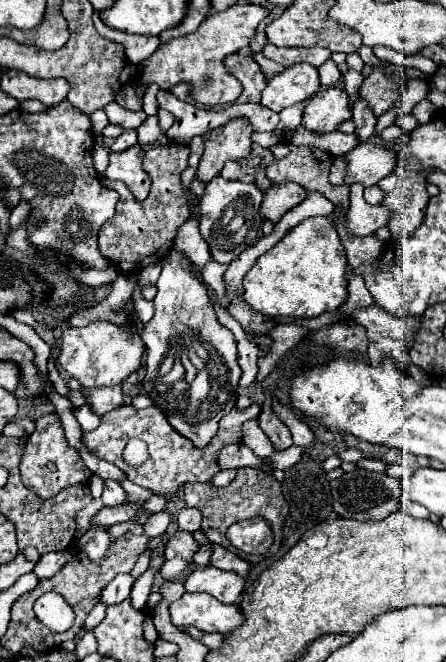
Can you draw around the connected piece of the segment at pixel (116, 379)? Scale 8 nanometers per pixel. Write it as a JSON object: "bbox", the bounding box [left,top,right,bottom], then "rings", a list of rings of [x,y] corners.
{"bbox":[57,321,145,387],"rings":[[[95,321],[81,329],[67,329],[61,337],[61,353],[57,355],[57,363],[75,377],[83,387],[103,387],[103,385],[119,385],[131,373],[139,371],[143,365],[145,343],[139,335],[131,333],[127,327],[119,327],[107,321]]]}

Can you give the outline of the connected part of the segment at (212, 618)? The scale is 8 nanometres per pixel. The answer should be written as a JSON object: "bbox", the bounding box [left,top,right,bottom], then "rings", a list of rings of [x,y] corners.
{"bbox":[169,593,243,633],"rings":[[[185,593],[169,605],[169,613],[175,627],[197,627],[205,633],[229,633],[243,623],[237,605],[223,605],[209,593]]]}

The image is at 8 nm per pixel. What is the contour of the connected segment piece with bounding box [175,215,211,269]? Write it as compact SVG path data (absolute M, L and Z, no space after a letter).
M193 215L179 227L179 233L175 237L175 251L185 253L189 257L189 261L193 265L197 265L199 269L211 257L209 247L199 233L199 219L193 219Z

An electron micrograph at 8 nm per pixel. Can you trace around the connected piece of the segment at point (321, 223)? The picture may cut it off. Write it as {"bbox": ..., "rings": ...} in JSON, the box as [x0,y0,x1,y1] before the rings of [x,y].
{"bbox":[243,217,347,317],"rings":[[[331,217],[305,219],[257,259],[243,279],[245,301],[265,317],[317,317],[347,301],[347,255]]]}

